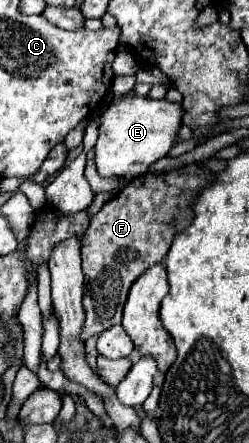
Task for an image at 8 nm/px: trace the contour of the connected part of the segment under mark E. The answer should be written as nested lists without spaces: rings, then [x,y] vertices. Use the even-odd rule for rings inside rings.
[[[126,94],[112,98],[102,112],[98,124],[98,140],[94,144],[94,162],[100,176],[140,176],[148,172],[150,164],[164,158],[174,144],[174,138],[182,126],[182,106],[168,100],[154,100],[150,96]]]

